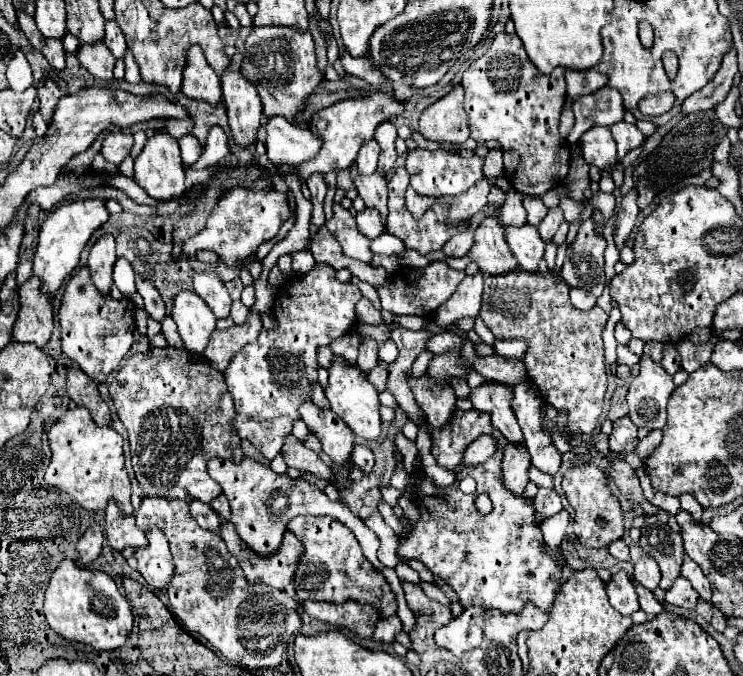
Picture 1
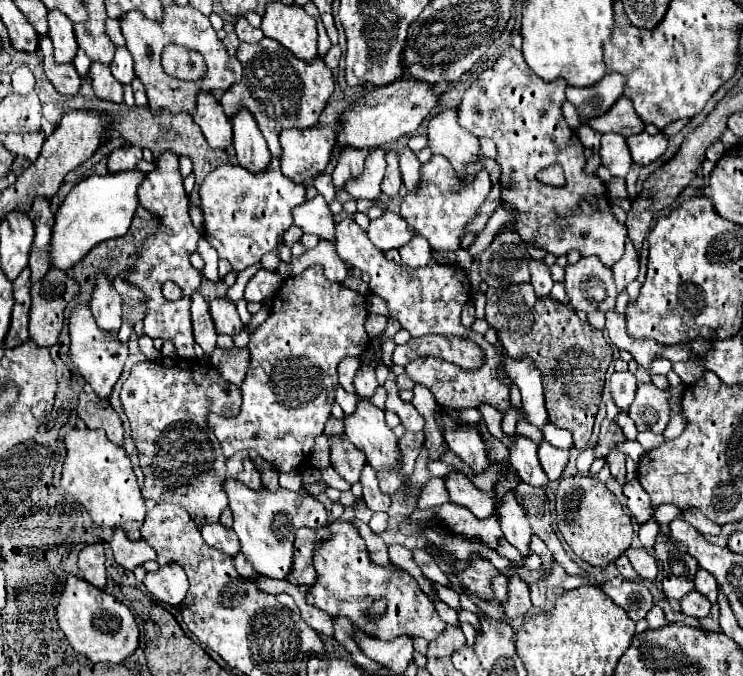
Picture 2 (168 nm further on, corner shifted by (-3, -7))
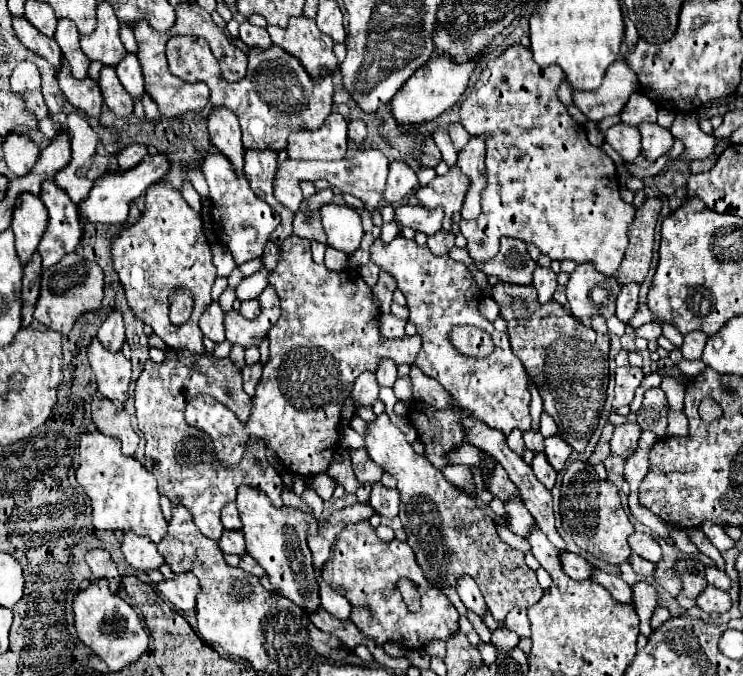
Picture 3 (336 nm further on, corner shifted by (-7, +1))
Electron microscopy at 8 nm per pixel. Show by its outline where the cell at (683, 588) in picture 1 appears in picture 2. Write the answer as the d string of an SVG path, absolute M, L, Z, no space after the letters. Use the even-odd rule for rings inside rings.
M693 590L693 592L689 592L687 596L681 598L681 608L683 608L685 616L705 618L705 616L709 616L711 604L709 604L709 600L705 596L701 596L697 590Z

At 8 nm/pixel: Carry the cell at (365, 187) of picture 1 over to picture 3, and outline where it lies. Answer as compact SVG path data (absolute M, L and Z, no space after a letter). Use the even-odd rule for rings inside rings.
M351 120L349 122L349 138L355 142L355 144L363 144L365 138L367 138L367 128L361 120Z

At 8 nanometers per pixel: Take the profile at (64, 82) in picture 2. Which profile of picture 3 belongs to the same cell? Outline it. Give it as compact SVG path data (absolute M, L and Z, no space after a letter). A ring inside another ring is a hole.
M65 58L61 60L61 68L57 72L57 78L59 78L59 86L65 94L65 98L73 106L85 110L85 114L89 114L93 118L99 118L103 98L101 98L101 92L99 92L99 84L95 80L91 80L91 78L85 78L85 80L73 78Z

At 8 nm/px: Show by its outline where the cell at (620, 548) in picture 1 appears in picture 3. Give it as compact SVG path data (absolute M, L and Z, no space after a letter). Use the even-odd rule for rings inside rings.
M631 554L629 564L631 564L631 568L633 568L637 574L641 574L641 576L651 576L651 574L653 574L653 570L655 570L655 564L651 564L651 562L643 560L643 558L641 558L641 556L637 556L637 554Z

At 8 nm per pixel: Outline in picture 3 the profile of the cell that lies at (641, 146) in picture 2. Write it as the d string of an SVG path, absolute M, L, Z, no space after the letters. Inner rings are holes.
M641 122L639 124L639 132L643 136L643 150L641 154L647 160L657 160L659 156L667 154L673 148L673 136L667 128L659 126L659 124L651 124L651 122Z

